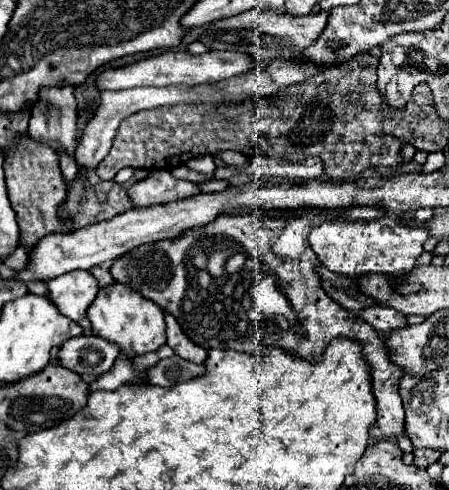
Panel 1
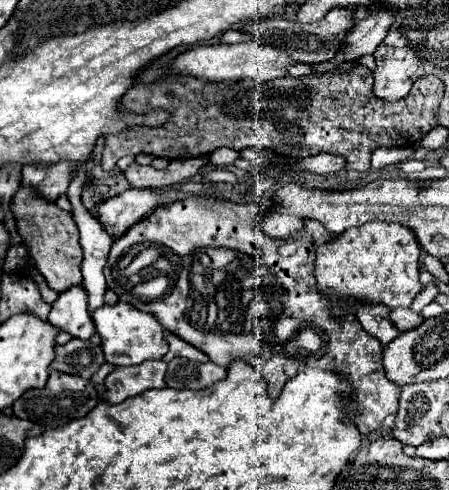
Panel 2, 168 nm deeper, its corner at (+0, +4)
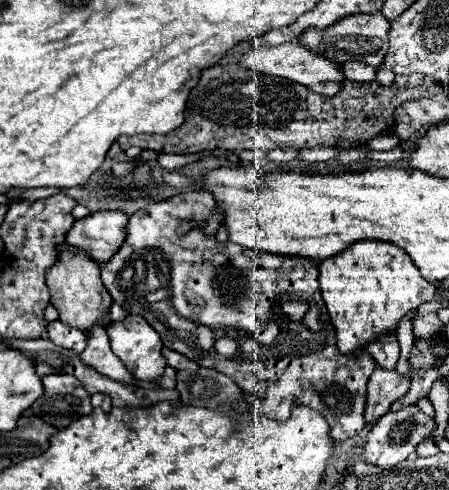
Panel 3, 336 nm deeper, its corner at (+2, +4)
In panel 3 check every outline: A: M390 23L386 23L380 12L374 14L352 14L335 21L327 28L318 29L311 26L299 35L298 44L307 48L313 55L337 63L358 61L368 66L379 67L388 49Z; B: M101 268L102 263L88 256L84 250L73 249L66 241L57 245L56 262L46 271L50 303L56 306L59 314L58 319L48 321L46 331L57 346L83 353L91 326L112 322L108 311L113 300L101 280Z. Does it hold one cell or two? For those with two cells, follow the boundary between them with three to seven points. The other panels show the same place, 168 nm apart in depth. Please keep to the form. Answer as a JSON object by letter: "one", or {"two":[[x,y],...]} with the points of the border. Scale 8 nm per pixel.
{"A":"one","B":{"two":[[57,319],[79,327],[86,332]]}}

